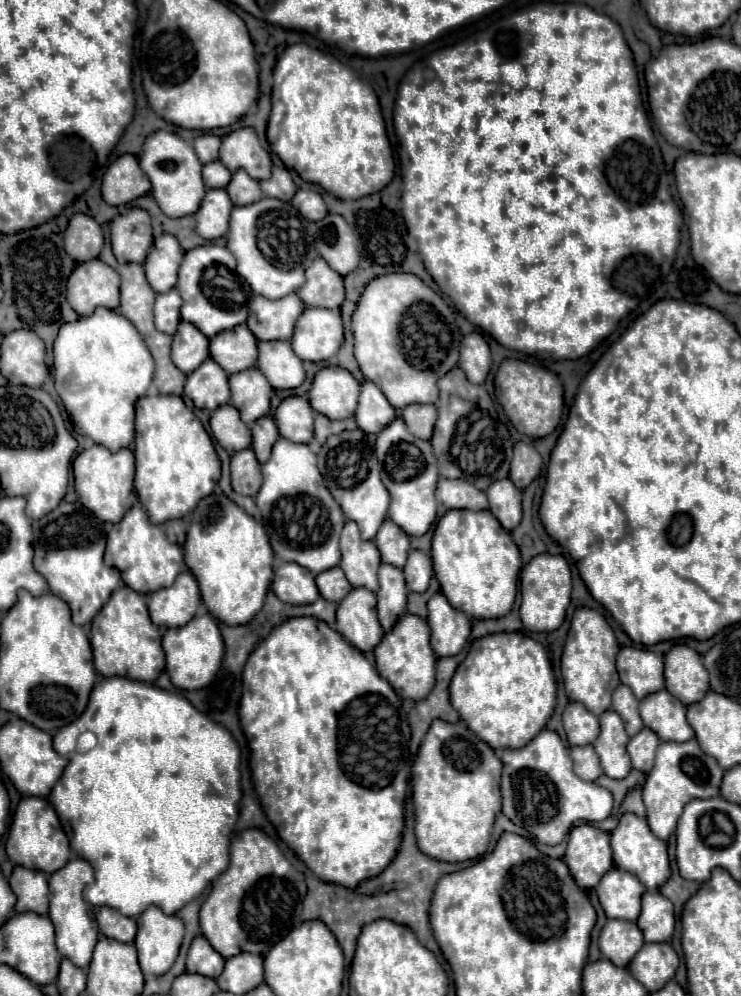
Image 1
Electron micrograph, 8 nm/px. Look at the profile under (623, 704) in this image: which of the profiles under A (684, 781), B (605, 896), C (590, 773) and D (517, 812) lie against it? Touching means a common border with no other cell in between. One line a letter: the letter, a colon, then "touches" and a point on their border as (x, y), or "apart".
A: apart
B: apart
C: apart
D: apart

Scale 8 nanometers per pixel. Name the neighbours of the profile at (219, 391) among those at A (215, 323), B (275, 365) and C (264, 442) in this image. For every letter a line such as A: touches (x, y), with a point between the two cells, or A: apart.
A: apart
B: apart
C: apart

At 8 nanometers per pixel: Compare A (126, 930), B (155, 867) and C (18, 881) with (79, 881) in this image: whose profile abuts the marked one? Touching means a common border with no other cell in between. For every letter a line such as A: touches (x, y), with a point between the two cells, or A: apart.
A: touches (96, 921)
B: touches (91, 882)
C: touches (48, 894)

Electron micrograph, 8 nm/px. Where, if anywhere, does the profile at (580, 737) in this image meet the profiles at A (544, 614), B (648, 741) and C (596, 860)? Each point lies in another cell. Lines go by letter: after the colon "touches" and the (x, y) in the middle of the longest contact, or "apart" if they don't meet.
A: apart
B: apart
C: apart

